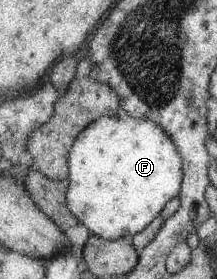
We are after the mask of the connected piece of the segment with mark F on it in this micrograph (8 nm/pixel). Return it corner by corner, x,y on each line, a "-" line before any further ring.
121,113
118,116
105,116
101,119
97,119
92,125
89,125
88,129
85,129
84,133
81,133
80,137
77,137
73,148
71,149
71,154
69,155
69,187
67,187
67,207
69,211
77,217
80,224
84,225
89,229
92,234
95,234
107,241
116,241
117,239
137,236
143,229
149,228
149,225
153,224
153,221
157,220
165,210
165,205
169,204
180,195
182,186
184,185
184,161
181,157
181,151
177,149
176,142
173,141
169,133
165,133
165,129
149,119
149,117
131,117
131,115
126,115

